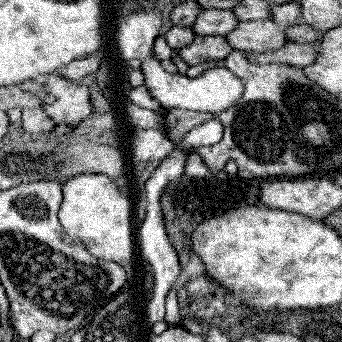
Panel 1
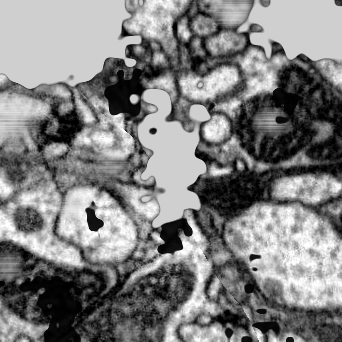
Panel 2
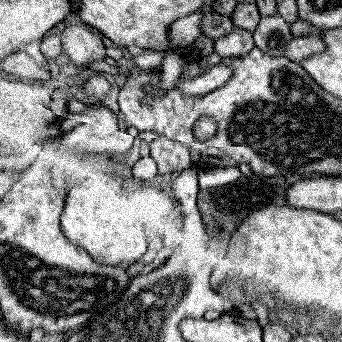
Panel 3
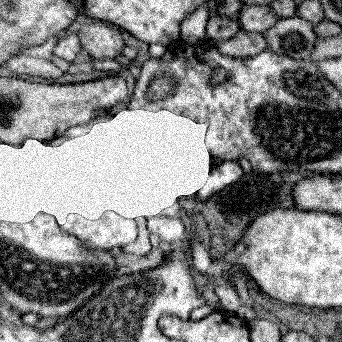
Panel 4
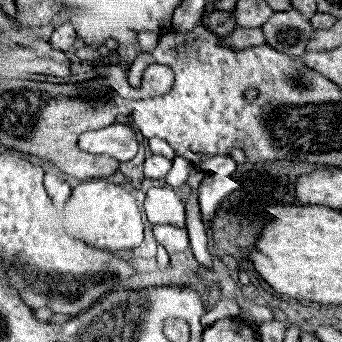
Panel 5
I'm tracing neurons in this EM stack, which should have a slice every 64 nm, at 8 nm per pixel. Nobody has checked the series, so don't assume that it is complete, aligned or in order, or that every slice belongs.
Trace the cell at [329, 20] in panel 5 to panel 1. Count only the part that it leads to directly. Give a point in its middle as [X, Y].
[301, 35]

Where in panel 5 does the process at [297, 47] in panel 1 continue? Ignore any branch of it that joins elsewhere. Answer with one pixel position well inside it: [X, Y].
[325, 41]

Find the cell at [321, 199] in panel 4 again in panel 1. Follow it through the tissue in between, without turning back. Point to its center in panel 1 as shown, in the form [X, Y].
[315, 198]

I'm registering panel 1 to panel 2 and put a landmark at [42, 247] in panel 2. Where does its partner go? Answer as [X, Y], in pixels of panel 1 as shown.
[51, 234]

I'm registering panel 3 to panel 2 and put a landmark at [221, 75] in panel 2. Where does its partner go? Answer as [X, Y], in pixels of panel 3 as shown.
[221, 76]

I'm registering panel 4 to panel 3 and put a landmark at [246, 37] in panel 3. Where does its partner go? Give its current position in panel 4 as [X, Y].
[251, 40]

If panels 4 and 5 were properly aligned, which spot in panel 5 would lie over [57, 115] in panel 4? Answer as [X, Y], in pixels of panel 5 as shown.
[69, 119]

